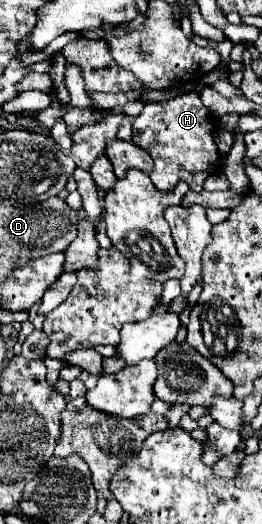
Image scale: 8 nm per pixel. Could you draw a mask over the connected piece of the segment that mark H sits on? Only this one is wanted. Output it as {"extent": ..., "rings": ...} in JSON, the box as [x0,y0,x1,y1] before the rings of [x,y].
{"extent":[133,91,219,191],"rings":[[[195,91],[163,103],[147,103],[141,115],[133,119],[133,143],[151,155],[155,167],[149,177],[159,191],[171,191],[179,181],[185,181],[191,191],[203,191],[205,179],[219,169],[215,131],[217,117],[201,103]]]}

